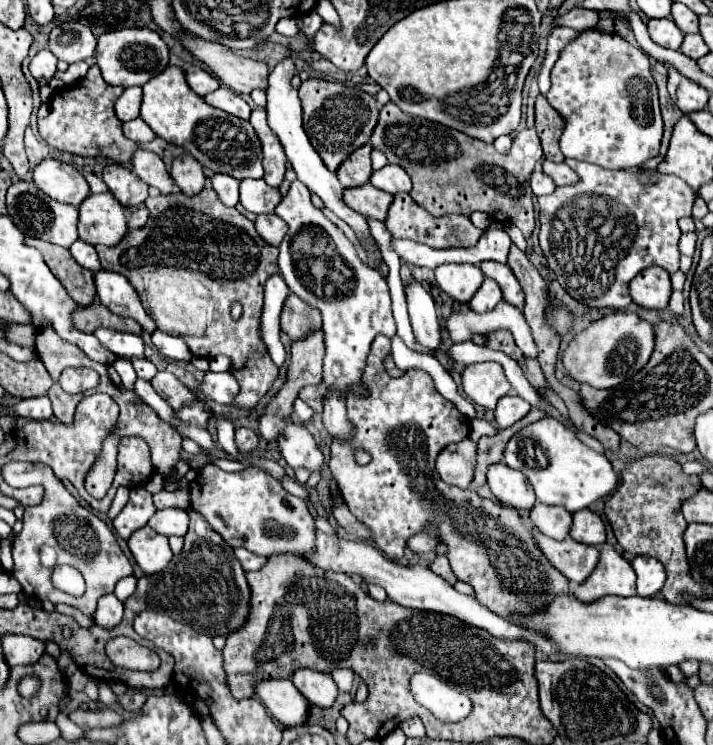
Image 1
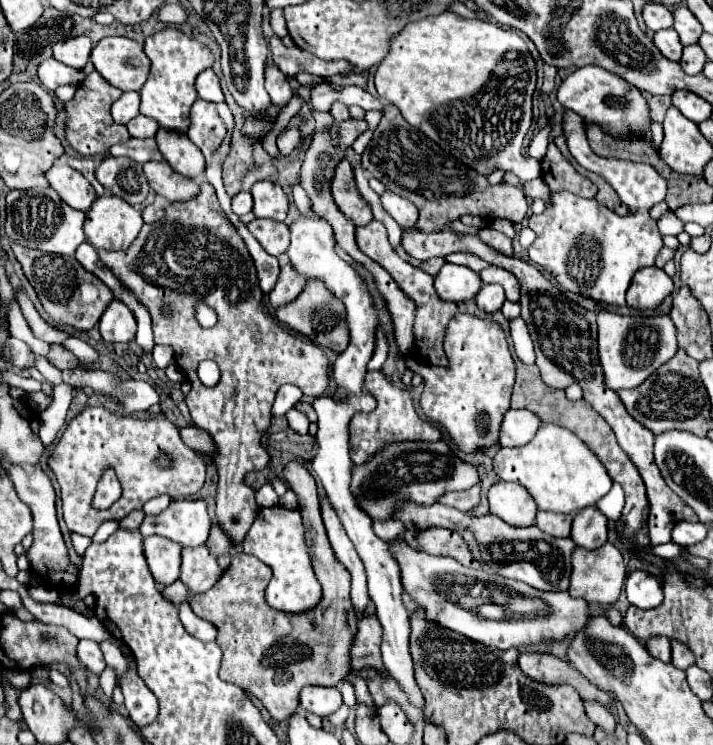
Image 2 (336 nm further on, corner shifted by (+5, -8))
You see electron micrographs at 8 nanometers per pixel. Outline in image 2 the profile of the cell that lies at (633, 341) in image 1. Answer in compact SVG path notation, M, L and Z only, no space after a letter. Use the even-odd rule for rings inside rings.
M599 312L599 358L605 370L605 384L613 390L637 388L659 366L669 362L677 352L675 326L669 316L621 316L613 312Z

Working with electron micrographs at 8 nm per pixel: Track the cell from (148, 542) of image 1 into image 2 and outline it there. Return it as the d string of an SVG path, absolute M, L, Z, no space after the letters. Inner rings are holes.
M149 536L143 540L143 548L155 582L163 586L173 584L179 578L181 546L161 536Z

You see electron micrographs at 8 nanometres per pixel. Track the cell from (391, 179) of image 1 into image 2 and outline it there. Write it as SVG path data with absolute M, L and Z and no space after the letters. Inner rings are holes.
M387 190L387 192L381 196L381 206L385 208L385 212L387 212L389 216L393 216L393 220L395 220L401 228L415 226L415 222L417 222L417 218L419 218L417 206L413 206L413 202L405 200L405 198L399 198L399 196L393 194L391 190Z

